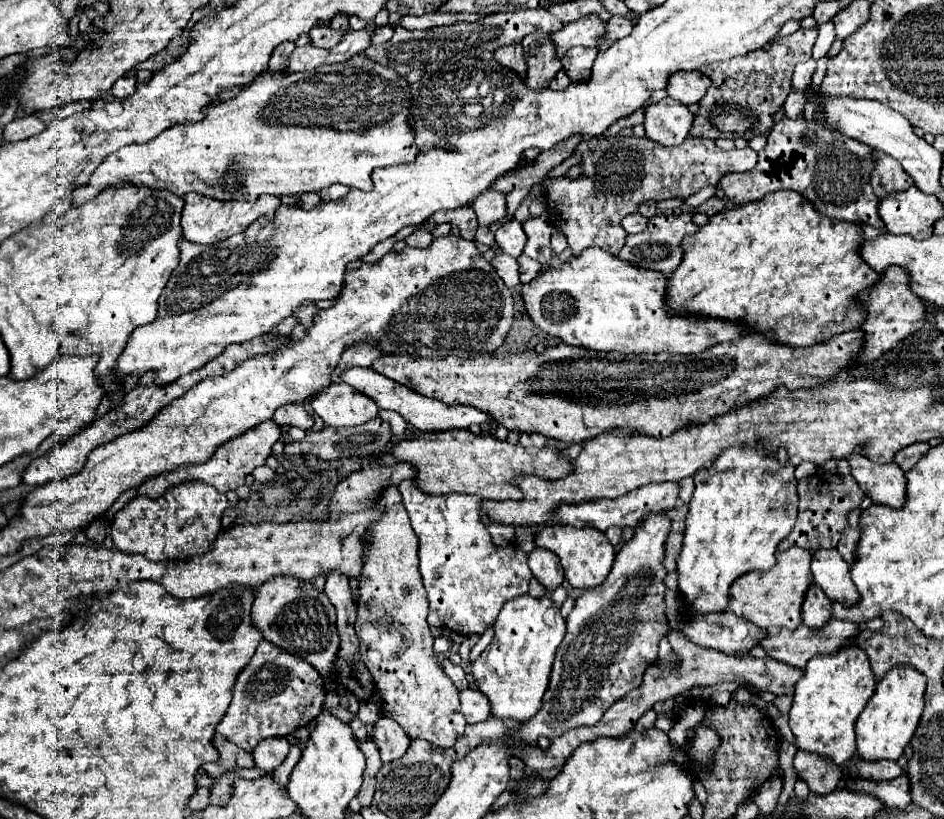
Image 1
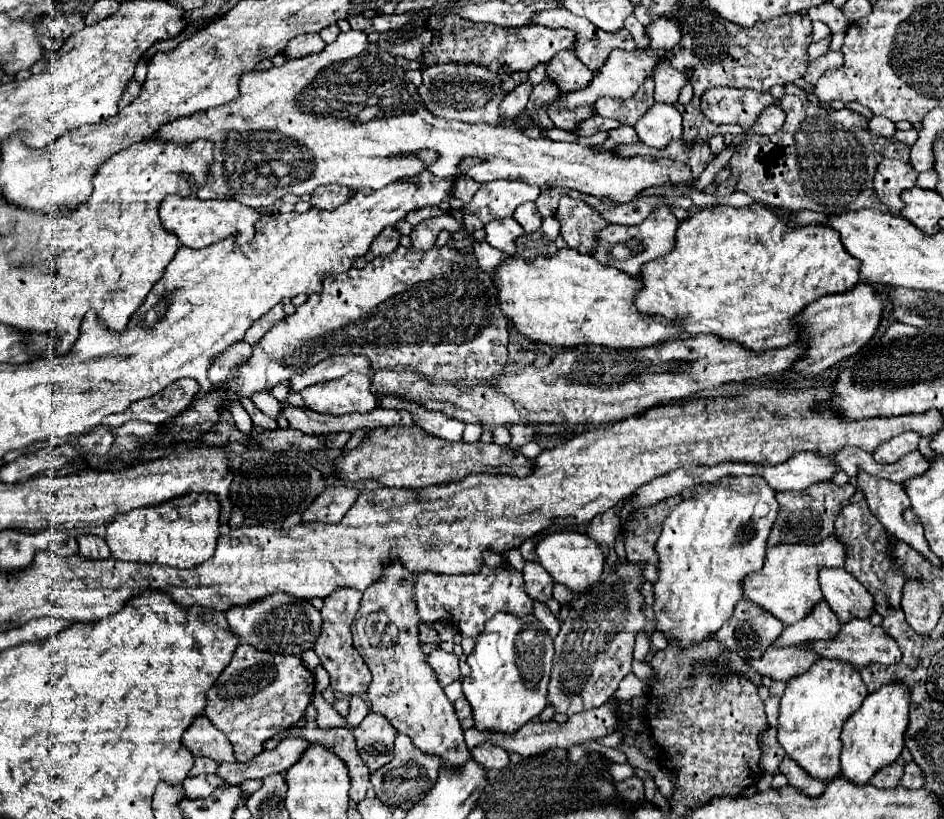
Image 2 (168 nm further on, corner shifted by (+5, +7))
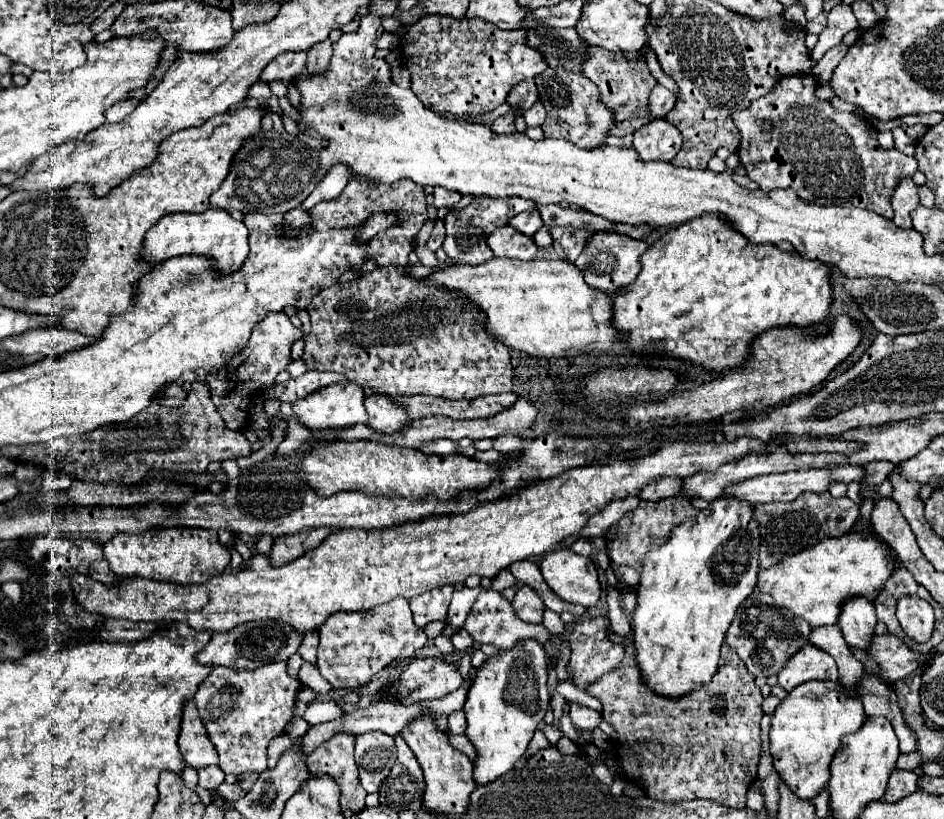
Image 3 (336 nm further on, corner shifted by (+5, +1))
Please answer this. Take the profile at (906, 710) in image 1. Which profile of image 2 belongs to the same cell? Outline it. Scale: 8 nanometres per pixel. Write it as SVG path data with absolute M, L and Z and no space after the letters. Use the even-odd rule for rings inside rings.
M887 682L885 686L869 694L859 710L853 712L853 716L845 722L841 732L841 774L847 780L867 784L873 772L877 772L885 764L895 762L895 758L901 754L905 746L905 728L909 726L909 696L911 690L903 682Z

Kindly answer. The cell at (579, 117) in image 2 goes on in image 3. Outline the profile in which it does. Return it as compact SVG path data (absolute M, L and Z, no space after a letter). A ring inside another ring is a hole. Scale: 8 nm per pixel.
M547 68L535 78L535 84L539 90L539 100L547 110L547 120L541 126L545 138L565 138L585 150L605 144L615 120L613 112L601 102L601 92L589 78L563 68Z

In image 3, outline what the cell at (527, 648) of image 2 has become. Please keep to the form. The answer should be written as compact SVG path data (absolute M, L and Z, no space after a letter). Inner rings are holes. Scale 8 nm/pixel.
M521 642L513 650L499 650L497 656L477 668L463 708L467 718L465 736L477 750L477 758L473 760L473 780L477 786L485 786L509 772L525 754L533 732L543 722L549 706L545 660L541 644Z

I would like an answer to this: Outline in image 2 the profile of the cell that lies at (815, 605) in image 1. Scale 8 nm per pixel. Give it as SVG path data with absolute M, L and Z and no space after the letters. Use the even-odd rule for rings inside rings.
M821 600L811 608L811 612L805 618L801 618L793 626L787 626L783 634L777 640L773 640L773 648L799 646L807 640L819 640L825 636L833 636L833 632L837 632L837 626L839 626L837 616L829 608L829 604Z

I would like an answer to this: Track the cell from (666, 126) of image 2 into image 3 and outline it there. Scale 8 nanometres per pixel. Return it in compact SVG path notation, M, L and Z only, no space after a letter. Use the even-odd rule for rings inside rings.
M663 118L651 120L649 124L637 128L633 136L635 136L633 148L637 150L643 162L651 160L671 162L681 148L681 132Z

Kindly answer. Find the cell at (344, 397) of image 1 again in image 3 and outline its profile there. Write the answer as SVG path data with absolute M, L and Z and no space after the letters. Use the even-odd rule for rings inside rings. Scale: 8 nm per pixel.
M337 382L309 394L303 400L293 402L293 414L309 430L329 430L329 428L339 430L339 428L349 428L367 422L363 400L365 400L365 392L357 382Z

